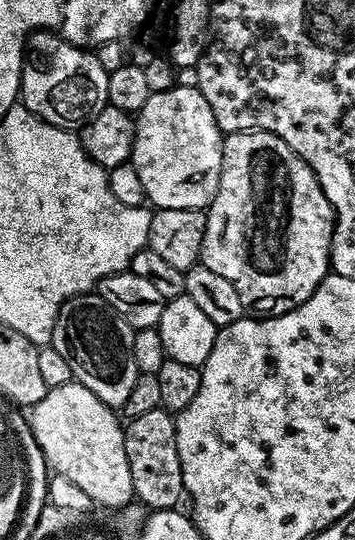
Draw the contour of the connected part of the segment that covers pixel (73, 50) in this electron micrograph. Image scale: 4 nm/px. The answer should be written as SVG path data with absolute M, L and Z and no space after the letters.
M32 31L27 36L23 61L21 103L49 125L78 128L88 123L101 109L109 106L109 73L101 69L94 50L70 43L62 35L49 31Z

